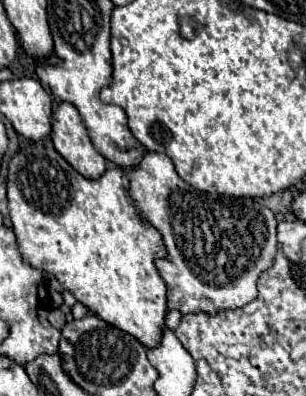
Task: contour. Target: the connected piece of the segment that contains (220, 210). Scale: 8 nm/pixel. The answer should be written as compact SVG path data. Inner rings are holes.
M147 152L141 160L139 166L135 168L125 168L127 176L129 176L129 194L131 198L135 200L135 206L137 206L137 212L139 216L149 222L163 238L163 246L167 250L167 262L155 262L163 282L167 284L167 310L179 310L181 314L197 314L197 312L205 312L205 314L217 314L219 310L233 310L233 308L241 308L245 304L249 304L253 298L257 298L257 278L263 270L267 270L271 264L273 264L273 258L275 258L275 252L277 252L277 238L275 238L275 228L277 228L277 220L275 220L275 214L261 206L257 200L253 198L233 198L233 196L225 196L225 194L205 194L205 192L199 192L197 188L189 186L187 182L183 182L183 178L177 174L175 166L173 166L173 160L167 156L167 154L157 154L157 152Z

